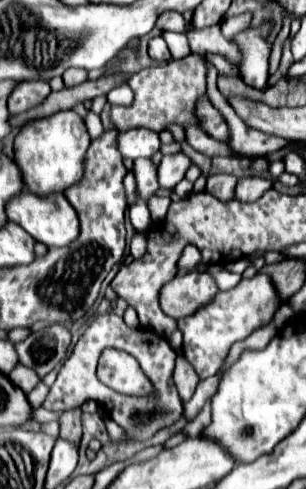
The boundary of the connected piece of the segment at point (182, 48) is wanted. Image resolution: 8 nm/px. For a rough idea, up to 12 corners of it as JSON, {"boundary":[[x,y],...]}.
{"boundary":[[164,32],[172,58],[188,56],[186,34]]}

